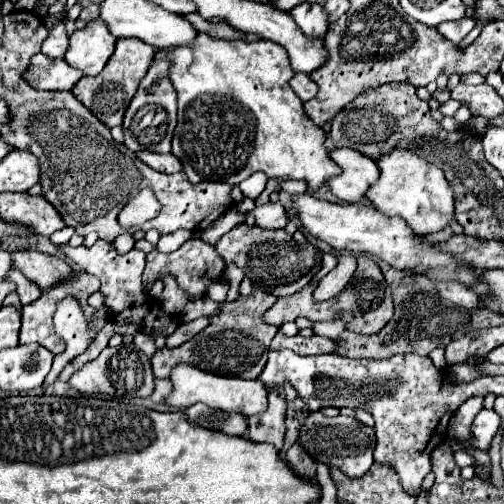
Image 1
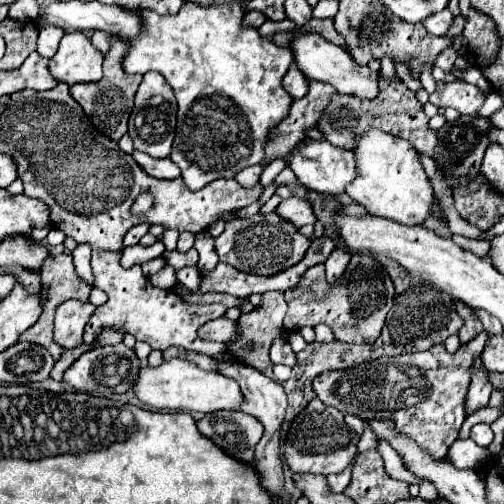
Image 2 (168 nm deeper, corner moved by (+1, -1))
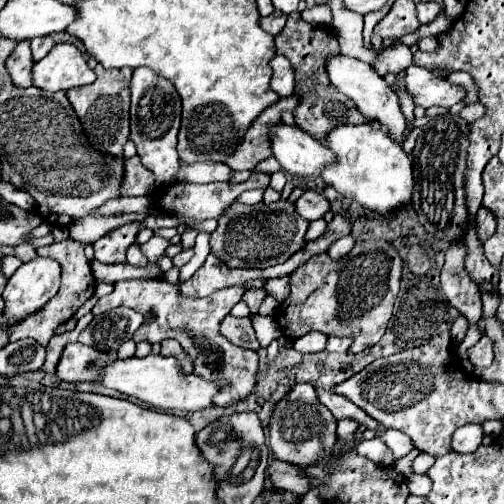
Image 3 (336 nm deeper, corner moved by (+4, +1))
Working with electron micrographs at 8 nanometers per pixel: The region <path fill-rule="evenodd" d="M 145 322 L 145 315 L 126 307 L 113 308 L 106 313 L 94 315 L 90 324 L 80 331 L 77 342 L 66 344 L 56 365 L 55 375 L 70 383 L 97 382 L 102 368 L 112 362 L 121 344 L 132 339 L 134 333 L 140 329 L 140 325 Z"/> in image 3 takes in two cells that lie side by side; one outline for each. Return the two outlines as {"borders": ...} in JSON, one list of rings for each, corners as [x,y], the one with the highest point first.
{"borders":[[[[113,308],[106,313],[94,315],[90,324],[80,331],[77,341],[115,355],[121,344],[132,339],[145,322],[145,315],[137,310]]],[[[80,341],[71,342],[66,344],[60,355],[55,375],[70,383],[94,383],[102,368],[112,362],[113,357],[114,354],[101,352]]]]}

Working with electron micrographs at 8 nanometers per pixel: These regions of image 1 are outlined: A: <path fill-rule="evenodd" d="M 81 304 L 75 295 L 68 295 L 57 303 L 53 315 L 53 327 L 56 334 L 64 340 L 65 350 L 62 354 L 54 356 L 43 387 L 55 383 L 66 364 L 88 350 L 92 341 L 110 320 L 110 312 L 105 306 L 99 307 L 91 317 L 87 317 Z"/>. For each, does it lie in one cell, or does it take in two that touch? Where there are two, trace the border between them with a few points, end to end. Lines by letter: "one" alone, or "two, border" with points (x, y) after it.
A: one

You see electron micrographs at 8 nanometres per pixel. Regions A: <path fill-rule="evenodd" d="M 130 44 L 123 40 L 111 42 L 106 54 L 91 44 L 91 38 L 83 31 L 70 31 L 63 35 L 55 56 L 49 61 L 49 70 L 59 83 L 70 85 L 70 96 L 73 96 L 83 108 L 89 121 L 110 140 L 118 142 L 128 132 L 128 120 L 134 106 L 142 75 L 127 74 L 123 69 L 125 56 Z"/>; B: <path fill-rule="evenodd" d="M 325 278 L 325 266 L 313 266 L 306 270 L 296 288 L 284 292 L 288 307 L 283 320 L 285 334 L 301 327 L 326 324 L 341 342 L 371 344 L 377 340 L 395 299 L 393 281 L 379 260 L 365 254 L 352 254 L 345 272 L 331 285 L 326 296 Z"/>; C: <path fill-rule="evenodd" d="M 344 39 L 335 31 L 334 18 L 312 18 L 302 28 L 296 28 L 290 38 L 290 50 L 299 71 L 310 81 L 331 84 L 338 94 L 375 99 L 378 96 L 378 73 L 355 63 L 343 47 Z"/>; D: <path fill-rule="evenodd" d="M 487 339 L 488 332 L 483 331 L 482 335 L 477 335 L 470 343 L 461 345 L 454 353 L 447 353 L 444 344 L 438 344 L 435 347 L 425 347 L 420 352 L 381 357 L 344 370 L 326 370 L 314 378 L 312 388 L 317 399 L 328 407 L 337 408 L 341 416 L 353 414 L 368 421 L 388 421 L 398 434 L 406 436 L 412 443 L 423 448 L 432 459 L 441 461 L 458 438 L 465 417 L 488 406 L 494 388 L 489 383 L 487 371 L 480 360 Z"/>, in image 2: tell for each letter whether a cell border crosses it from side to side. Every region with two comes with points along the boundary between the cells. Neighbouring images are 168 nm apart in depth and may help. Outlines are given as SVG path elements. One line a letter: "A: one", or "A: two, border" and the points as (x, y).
A: two, border (105, 54), (101, 66), (102, 76), (98, 80), (72, 83), (70, 85)
B: one
C: two, border (295, 30), (318, 33), (329, 41), (342, 46)
D: two, border (479, 359), (473, 363), (473, 371), (470, 375), (465, 395), (463, 408), (467, 414)

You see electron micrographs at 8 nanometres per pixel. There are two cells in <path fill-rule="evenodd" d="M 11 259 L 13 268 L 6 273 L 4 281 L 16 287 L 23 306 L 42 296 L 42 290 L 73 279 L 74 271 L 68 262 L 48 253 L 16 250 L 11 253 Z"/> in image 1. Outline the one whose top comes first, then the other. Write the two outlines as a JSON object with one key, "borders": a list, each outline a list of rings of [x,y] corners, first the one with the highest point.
{"borders":[[[[16,250],[11,253],[12,267],[36,283],[40,290],[49,290],[58,282],[73,279],[73,269],[60,257],[41,251]]],[[[12,268],[12,270],[6,273],[4,281],[11,282],[16,287],[17,295],[23,306],[29,305],[34,302],[36,298],[42,296],[40,287],[36,286],[36,283],[26,278],[26,276],[18,271],[18,269]]]]}

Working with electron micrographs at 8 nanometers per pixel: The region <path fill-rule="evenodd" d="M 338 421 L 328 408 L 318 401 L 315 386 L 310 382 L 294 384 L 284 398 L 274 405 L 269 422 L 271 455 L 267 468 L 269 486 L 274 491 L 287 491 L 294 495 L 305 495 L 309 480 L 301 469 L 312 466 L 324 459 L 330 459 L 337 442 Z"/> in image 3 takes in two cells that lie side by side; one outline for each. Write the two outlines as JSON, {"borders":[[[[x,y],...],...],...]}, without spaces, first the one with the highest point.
{"borders":[[[[310,382],[294,384],[284,398],[274,405],[272,411],[269,422],[271,455],[300,469],[330,459],[337,442],[337,426],[338,421],[318,401],[315,386]]],[[[276,457],[270,458],[267,477],[274,491],[288,490],[294,495],[305,495],[309,490],[309,480],[301,469]]]]}

